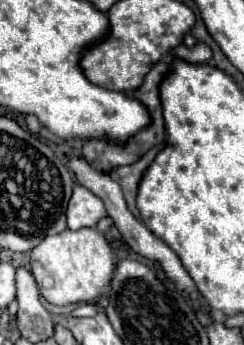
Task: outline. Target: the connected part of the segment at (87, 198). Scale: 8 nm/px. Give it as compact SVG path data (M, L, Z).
M75 185L67 207L67 227L71 231L83 229L83 227L95 227L97 221L105 215L107 213L105 213L103 201L95 197L89 189Z

